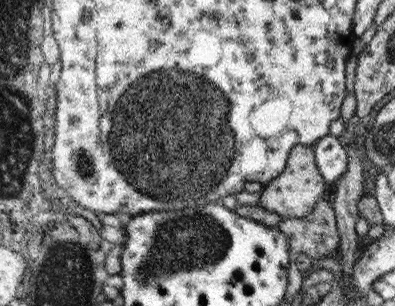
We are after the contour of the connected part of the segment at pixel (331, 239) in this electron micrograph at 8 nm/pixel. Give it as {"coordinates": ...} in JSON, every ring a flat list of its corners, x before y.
{"coordinates":[[322,200,318,202,318,206,314,206,314,214,308,216,308,222,288,222,288,230,286,230,286,236,288,232,294,234,294,236,306,236,306,238,290,238,290,250,296,254,306,254,308,258,312,260,324,260,324,258,330,258,332,256,332,248,336,248,336,244,340,244,340,238,336,236,336,214,332,214,332,206]]}

